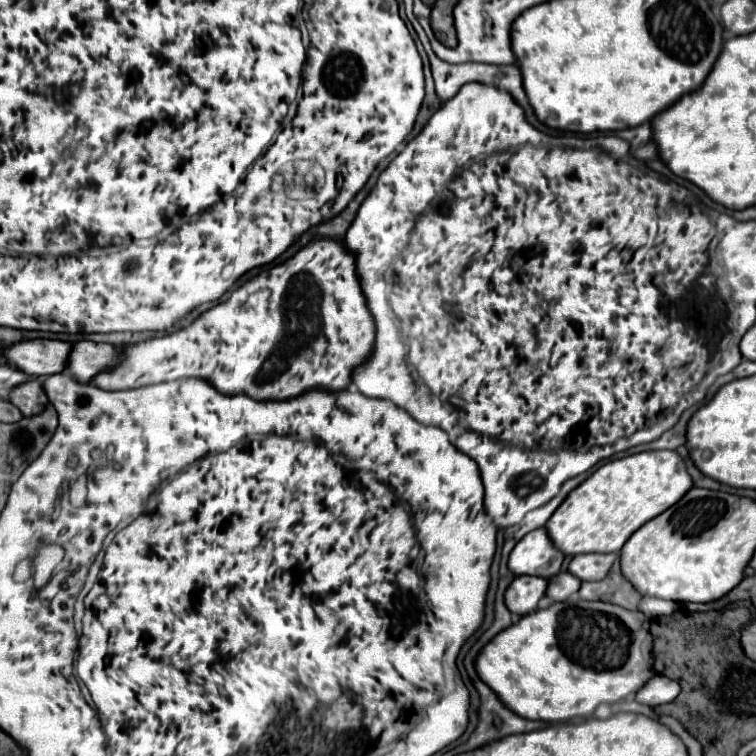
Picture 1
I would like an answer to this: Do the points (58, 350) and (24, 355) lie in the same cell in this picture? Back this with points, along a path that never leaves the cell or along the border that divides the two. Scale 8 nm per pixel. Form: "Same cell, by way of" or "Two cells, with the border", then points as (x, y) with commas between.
Same cell, by way of (42, 356)

